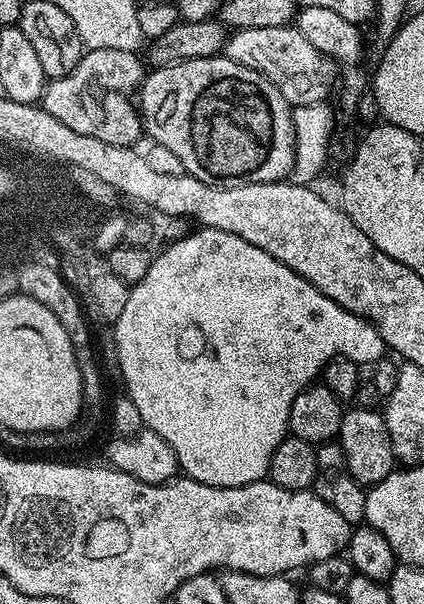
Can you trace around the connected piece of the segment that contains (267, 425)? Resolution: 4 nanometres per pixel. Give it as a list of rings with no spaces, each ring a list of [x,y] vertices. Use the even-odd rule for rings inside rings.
[[[204,227],[196,231],[198,233],[189,231],[172,244],[166,244],[161,251],[164,252],[158,252],[154,256],[147,275],[130,288],[123,313],[111,325],[113,341],[117,344],[115,360],[123,371],[127,396],[134,401],[142,415],[144,428],[167,439],[171,451],[175,451],[180,472],[184,476],[199,483],[207,483],[211,487],[243,487],[262,480],[268,474],[275,447],[279,447],[281,440],[289,433],[288,405],[295,403],[295,397],[301,389],[306,389],[322,376],[328,361],[346,357],[359,367],[369,367],[386,356],[387,346],[379,331],[366,317],[355,315],[339,303],[327,299],[323,291],[291,271],[291,267],[287,267],[279,259],[267,255],[267,251],[259,251],[259,247],[247,243],[247,239],[239,239],[239,235],[231,235],[227,231]]]

